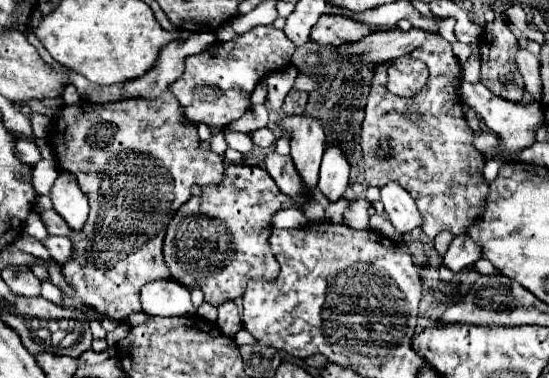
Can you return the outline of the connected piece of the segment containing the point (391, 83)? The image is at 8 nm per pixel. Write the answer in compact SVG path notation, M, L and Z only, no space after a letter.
M410 59L410 63L394 63L388 71L388 89L400 97L414 97L428 85L428 69L422 61Z

